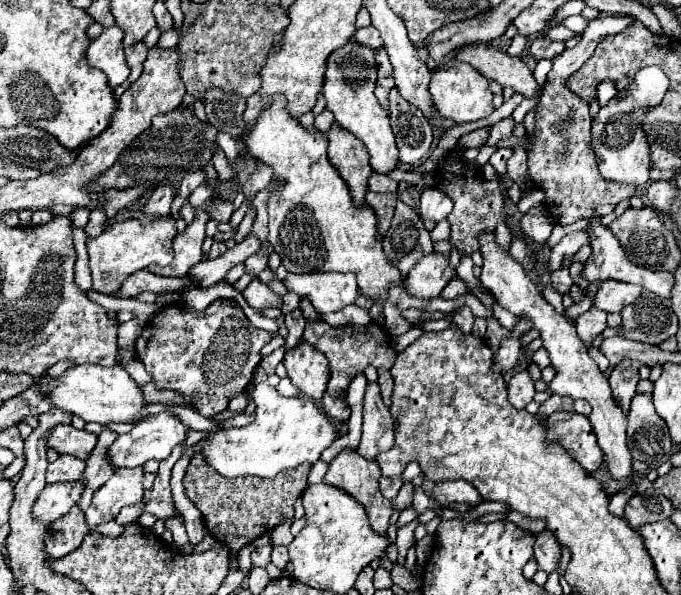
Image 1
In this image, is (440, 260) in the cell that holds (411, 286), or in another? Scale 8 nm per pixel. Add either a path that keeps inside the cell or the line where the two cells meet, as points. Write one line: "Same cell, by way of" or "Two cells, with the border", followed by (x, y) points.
Same cell, by way of (416, 278)

